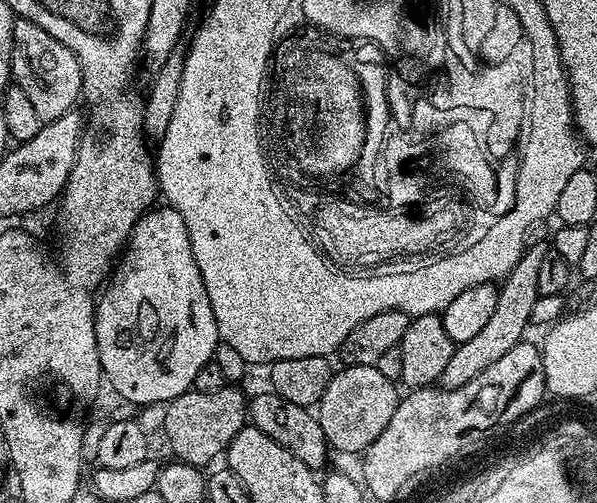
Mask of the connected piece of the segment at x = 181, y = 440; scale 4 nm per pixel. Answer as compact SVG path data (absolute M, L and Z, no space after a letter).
M226 385L218 389L218 393L198 393L197 391L187 391L182 393L171 403L163 408L164 411L164 435L168 438L168 447L173 451L175 458L190 466L207 468L207 463L212 463L216 458L223 456L228 450L228 446L234 441L234 437L249 422L248 405L249 400L244 399L240 392L241 388L236 385Z

